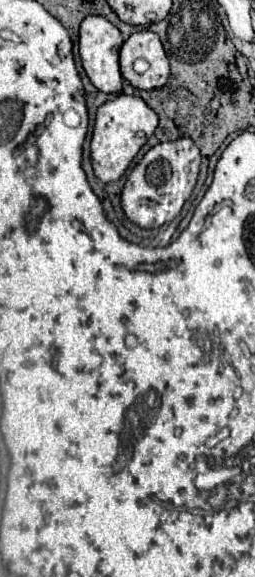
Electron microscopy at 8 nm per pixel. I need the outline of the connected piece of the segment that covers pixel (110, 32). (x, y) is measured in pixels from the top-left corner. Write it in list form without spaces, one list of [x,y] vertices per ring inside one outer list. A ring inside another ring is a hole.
[[[85,17],[79,29],[79,55],[89,81],[103,93],[119,93],[123,77],[119,71],[119,49],[123,45],[121,31],[105,17]]]

